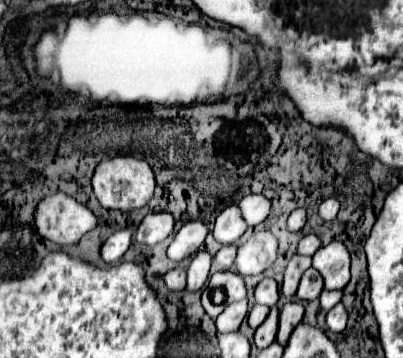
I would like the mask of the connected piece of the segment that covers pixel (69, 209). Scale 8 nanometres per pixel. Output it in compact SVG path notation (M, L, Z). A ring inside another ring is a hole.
M54 192L36 204L34 222L44 238L68 246L78 244L78 240L96 226L96 216L68 194Z

